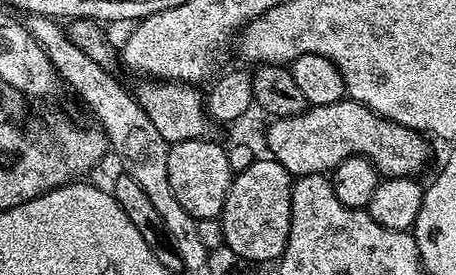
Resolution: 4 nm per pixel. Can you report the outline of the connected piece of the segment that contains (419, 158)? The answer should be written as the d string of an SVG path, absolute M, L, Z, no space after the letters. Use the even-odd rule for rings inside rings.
M346 98L339 102L331 102L327 106L314 104L306 108L304 112L291 117L273 118L268 123L270 123L269 129L265 132L265 144L269 147L268 155L277 160L279 166L283 166L283 170L287 170L289 175L294 178L307 174L332 173L333 169L339 166L339 162L352 156L361 156L364 160L370 160L382 177L416 177L417 171L429 160L430 141L422 133L411 130L407 126L399 126L395 122L375 114L358 100Z

